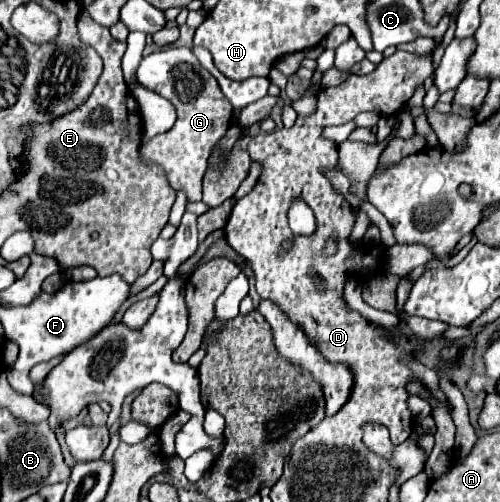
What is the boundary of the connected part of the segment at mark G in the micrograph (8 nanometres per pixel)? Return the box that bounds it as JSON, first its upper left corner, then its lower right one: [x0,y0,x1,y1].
[137,48,233,200]

